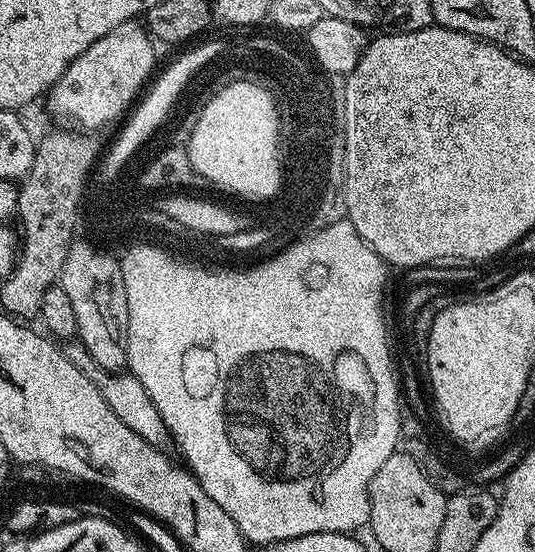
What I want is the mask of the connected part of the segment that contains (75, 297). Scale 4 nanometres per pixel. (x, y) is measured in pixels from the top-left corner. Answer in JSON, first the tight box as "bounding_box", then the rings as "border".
{"bounding_box":[58,241,128,372],"border":[[[73,241],[66,256],[64,267],[58,279],[58,284],[70,296],[71,307],[77,321],[76,333],[79,345],[86,348],[86,352],[96,362],[97,367],[104,372],[120,372],[128,365],[128,305],[126,304],[126,288],[124,277],[120,271],[120,262],[112,254],[91,246],[91,241]]]}

